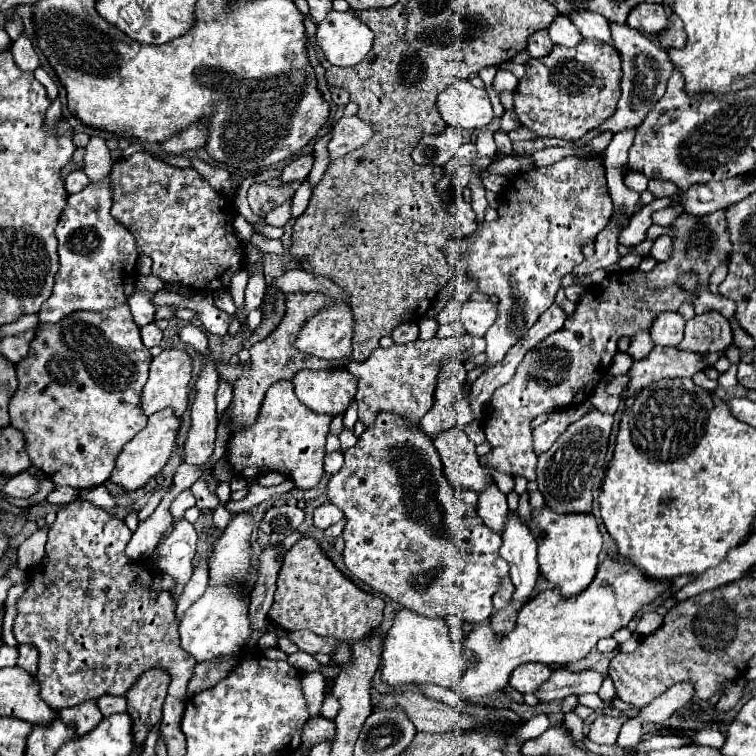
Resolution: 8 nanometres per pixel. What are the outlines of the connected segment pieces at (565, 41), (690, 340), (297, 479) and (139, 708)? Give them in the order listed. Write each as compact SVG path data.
M557 16L553 20L553 24L549 26L549 36L551 36L553 44L567 46L567 48L575 48L581 42L579 30L575 28L575 24L571 20L565 20L565 16Z
M707 312L687 322L685 338L679 344L679 348L709 354L727 348L731 340L733 340L731 324L719 312Z
M283 380L269 388L261 416L249 432L237 432L229 442L231 466L235 476L245 480L255 480L261 474L271 470L285 474L295 482L297 488L307 490L317 486L323 476L323 458L325 458L325 436L329 432L329 416L317 416L309 412L295 396L293 384Z
M147 670L127 692L127 712L133 718L133 736L141 744L153 724L161 720L161 708L167 696L171 676L167 670Z

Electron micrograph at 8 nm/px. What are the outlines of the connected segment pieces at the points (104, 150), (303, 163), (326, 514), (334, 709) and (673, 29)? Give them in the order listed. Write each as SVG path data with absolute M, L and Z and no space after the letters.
M93 136L87 144L87 154L85 154L85 174L91 180L101 180L103 176L109 174L113 160L109 156L109 148L101 136Z
M301 154L301 156L297 156L291 164L287 164L287 166L283 168L283 174L281 174L283 184L293 182L293 180L297 180L297 178L309 176L309 172L311 172L311 168L313 168L313 162L315 162L315 154Z
M323 504L323 506L315 508L315 516L313 518L315 518L315 526L325 530L331 524L339 522L343 518L343 512L337 506L333 506L333 504Z
M329 692L327 696L325 696L325 700L323 700L323 708L321 708L321 716L325 716L325 718L329 718L329 720L333 720L335 716L337 716L337 712L339 712L339 700Z
M673 14L669 16L667 26L659 34L659 44L665 50L669 50L669 48L683 48L685 46L685 30L683 30L681 20L677 16L673 16Z

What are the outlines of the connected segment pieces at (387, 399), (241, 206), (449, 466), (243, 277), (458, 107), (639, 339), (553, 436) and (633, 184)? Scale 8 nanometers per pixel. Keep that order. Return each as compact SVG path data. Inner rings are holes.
M459 336L459 338L431 338L413 340L409 344L393 344L391 348L375 348L365 362L351 362L347 370L361 380L357 390L357 414L359 422L369 428L373 426L377 414L393 412L399 414L407 426L421 422L421 418L433 406L433 392L437 384L437 374L443 362L465 362L477 354L485 352L485 340L481 336Z
M250 175L241 183L234 201L235 208L236 211L239 212L241 216L245 216L251 224L267 224L267 222L265 222L265 218L263 218L263 216L253 214L253 210L251 210L251 208L249 208L249 204L247 204L247 191L255 182L256 176L257 175Z
M455 426L441 432L433 440L433 446L439 452L445 478L459 494L465 490L481 494L485 486L493 484L493 476L477 464L479 458L475 454L475 444L461 428Z
M241 270L241 272L237 272L237 276L233 276L233 280L231 280L231 288L229 288L229 292L231 292L231 296L233 296L233 300L235 300L237 308L239 308L237 318L241 318L241 314L243 314L243 294L245 294L247 278L249 278L247 272Z
M467 80L451 84L437 96L441 118L449 126L477 130L491 122L491 100L483 88L471 86Z
M637 332L635 336L631 336L631 344L627 348L627 354L637 362L637 360L643 360L645 356L649 356L653 346L655 346L655 342L651 340L649 332Z
M587 400L585 404L577 406L577 408L567 408L565 412L553 412L545 424L541 424L539 428L533 430L533 444L535 444L535 454L547 452L551 448L551 444L565 432L565 428L579 420L587 410L591 408L591 402Z
M629 172L629 176L625 176L625 186L631 190L637 190L637 192L647 190L647 182L649 182L649 178L645 178L639 172Z

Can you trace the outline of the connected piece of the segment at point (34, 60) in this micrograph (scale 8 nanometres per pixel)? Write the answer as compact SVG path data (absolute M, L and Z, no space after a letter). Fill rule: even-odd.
M23 34L19 36L19 40L13 42L11 46L11 54L15 64L23 70L23 72L35 72L39 68L39 56L35 52L35 46L31 44L31 40Z

